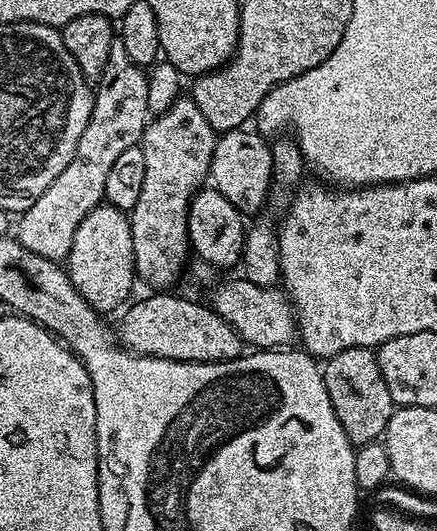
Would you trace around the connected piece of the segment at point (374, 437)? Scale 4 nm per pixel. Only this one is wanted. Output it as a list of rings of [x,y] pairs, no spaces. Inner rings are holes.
[[[366,346],[346,348],[346,352],[338,352],[327,359],[322,369],[330,404],[334,404],[338,424],[342,424],[342,432],[346,432],[353,447],[383,439],[394,407],[390,388],[386,388],[386,380],[382,380],[382,368],[378,368],[375,349]]]

